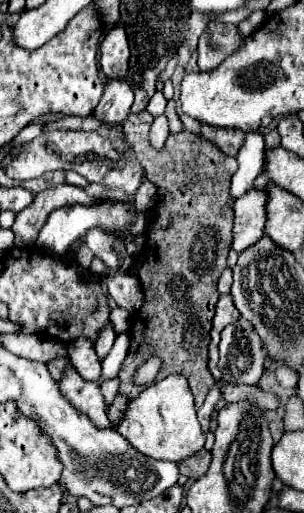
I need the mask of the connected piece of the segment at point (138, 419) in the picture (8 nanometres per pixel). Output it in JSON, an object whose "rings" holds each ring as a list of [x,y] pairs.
{"rings":[[[170,375],[162,381],[148,385],[132,403],[126,407],[122,421],[118,423],[116,431],[124,435],[140,453],[152,459],[164,461],[182,461],[204,447],[204,433],[196,419],[194,399],[188,387],[186,377]]]}

